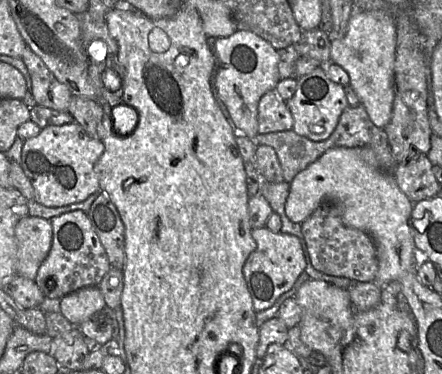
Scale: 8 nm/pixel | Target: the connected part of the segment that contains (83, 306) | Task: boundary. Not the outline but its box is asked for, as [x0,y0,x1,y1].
[61,286,106,326]

